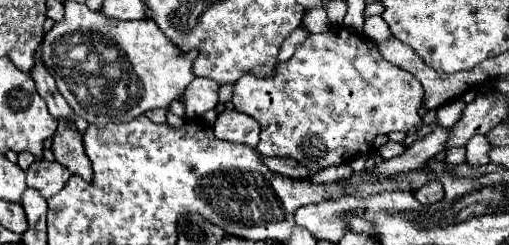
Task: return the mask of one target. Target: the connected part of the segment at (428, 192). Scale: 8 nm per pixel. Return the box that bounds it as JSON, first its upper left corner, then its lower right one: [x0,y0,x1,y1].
[415,182,443,204]

